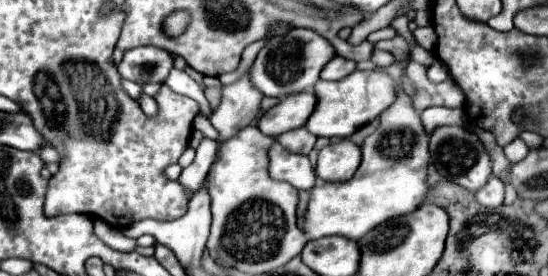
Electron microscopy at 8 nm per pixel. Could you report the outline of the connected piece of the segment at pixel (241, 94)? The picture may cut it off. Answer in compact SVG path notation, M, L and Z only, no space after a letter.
M248 73L240 81L222 89L222 101L210 117L210 123L220 135L220 145L232 135L236 135L242 127L256 121L260 113L260 99L262 95L252 87Z

